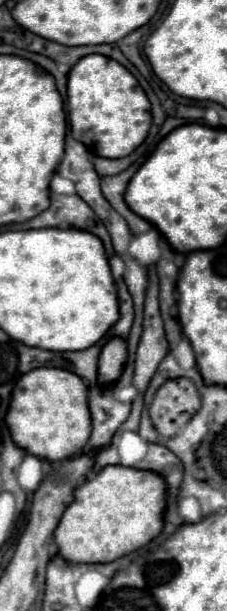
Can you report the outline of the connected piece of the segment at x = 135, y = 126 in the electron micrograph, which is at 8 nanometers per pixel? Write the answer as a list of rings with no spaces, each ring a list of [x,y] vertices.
[[[86,55],[82,57],[68,73],[68,119],[70,129],[76,141],[86,145],[92,155],[118,159],[130,155],[148,135],[152,115],[150,115],[150,101],[142,87],[138,85],[136,77],[122,67],[118,61],[104,57],[104,55]]]

